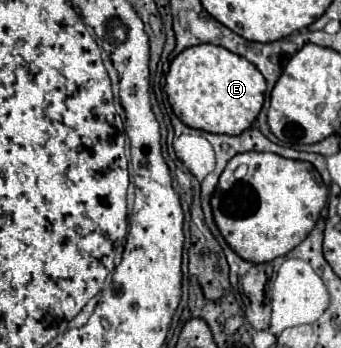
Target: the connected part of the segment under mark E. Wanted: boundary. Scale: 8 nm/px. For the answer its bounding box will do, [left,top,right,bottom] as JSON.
[166,44,266,136]

